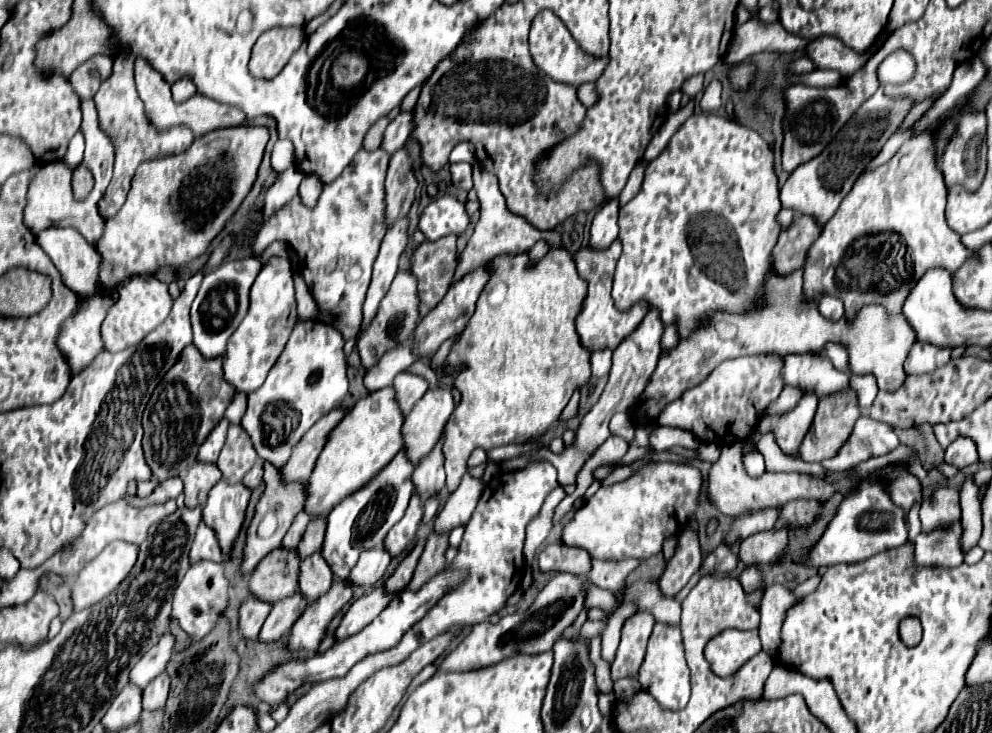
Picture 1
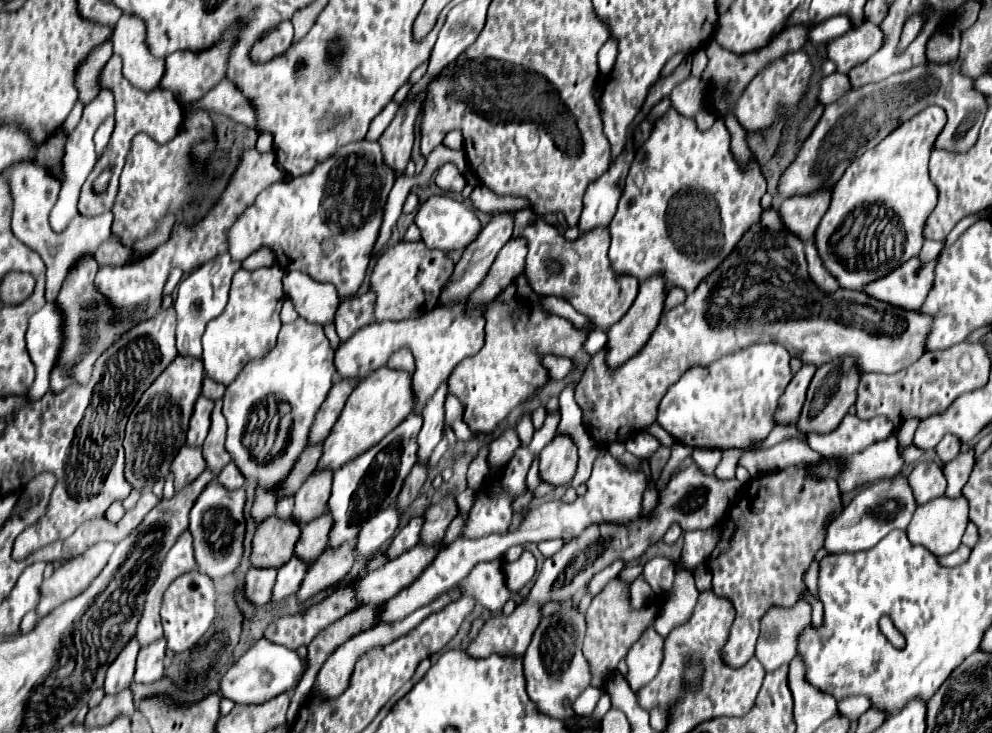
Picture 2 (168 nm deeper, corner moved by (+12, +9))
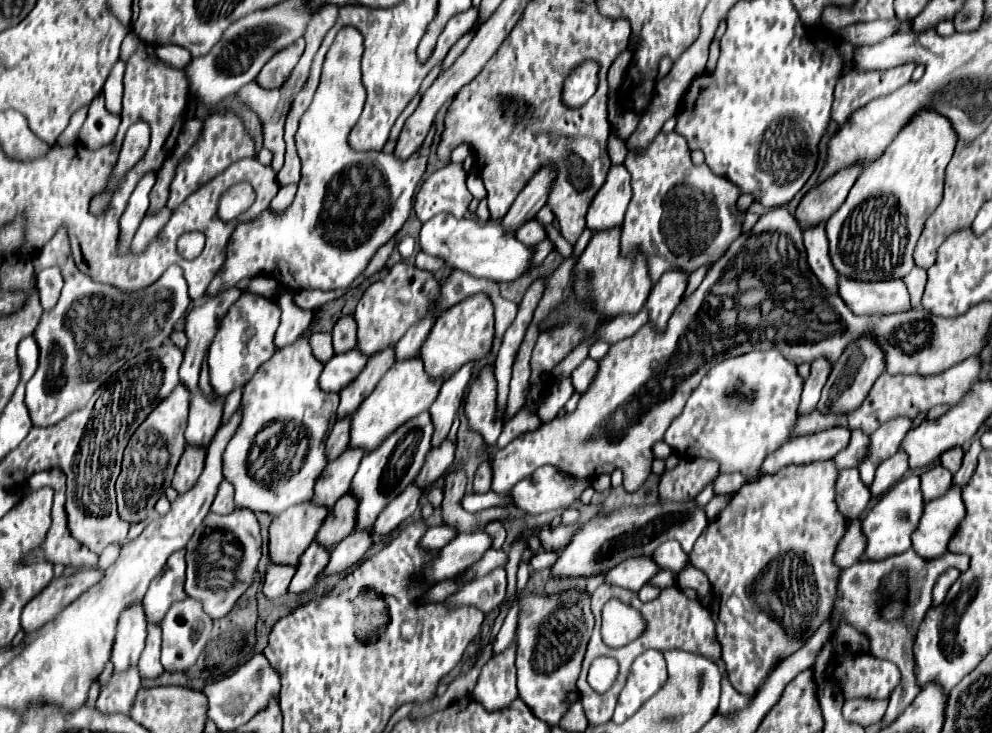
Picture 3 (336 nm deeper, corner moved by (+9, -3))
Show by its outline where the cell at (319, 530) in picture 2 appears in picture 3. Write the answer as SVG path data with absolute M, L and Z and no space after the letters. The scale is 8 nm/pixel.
M351 494L341 496L335 502L335 506L331 508L331 512L327 514L327 518L323 520L315 540L321 542L323 548L333 550L335 544L345 540L353 532L355 516L357 516L355 508L357 508L357 502L355 502L355 498Z

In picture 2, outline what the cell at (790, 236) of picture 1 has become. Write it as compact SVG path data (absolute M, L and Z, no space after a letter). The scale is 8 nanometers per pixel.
M822 188L806 196L784 198L780 204L782 222L786 228L790 228L790 232L806 242L810 236L814 236L822 216L828 210L830 198L830 188Z

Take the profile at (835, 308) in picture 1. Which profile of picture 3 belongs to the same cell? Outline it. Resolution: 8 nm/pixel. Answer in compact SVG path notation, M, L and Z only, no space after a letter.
M825 224L807 228L803 232L803 238L805 238L805 248L807 248L807 260L809 260L813 274L819 278L819 282L825 288L829 288L829 292L837 294L837 272L829 258Z

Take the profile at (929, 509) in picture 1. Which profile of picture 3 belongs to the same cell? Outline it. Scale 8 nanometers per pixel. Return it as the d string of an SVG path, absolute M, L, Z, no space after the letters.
M941 464L925 470L921 474L921 492L923 492L925 502L931 502L931 500L943 496L947 492L947 488L951 486L951 480L953 480L953 474L947 468L943 468Z

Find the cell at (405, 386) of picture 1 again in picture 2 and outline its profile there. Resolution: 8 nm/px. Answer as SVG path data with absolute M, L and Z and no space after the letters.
M400 348L388 358L388 366L414 372L414 356L412 356L412 352L408 348Z

